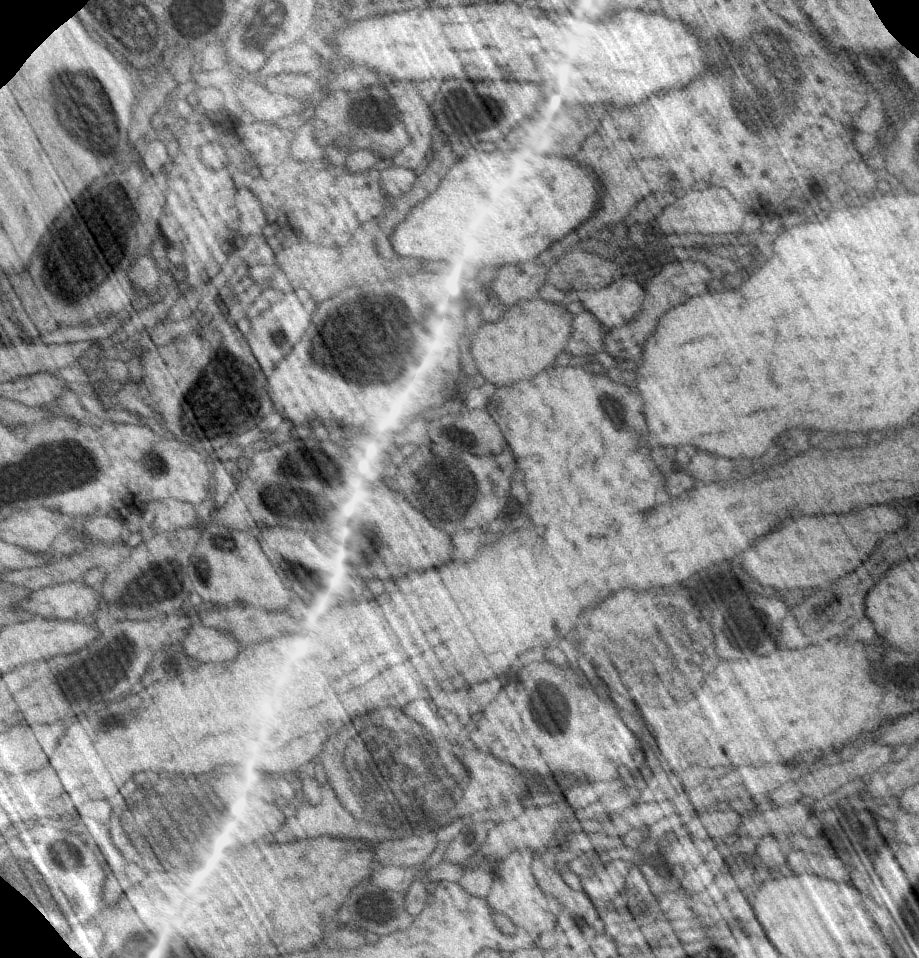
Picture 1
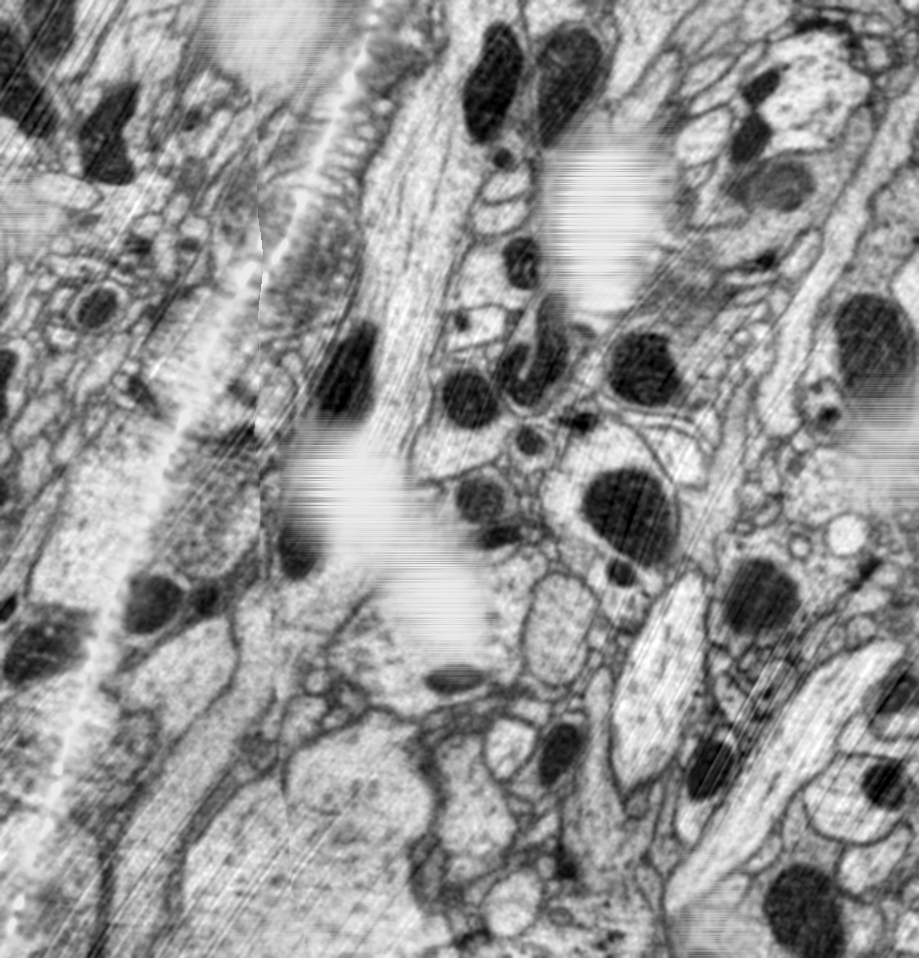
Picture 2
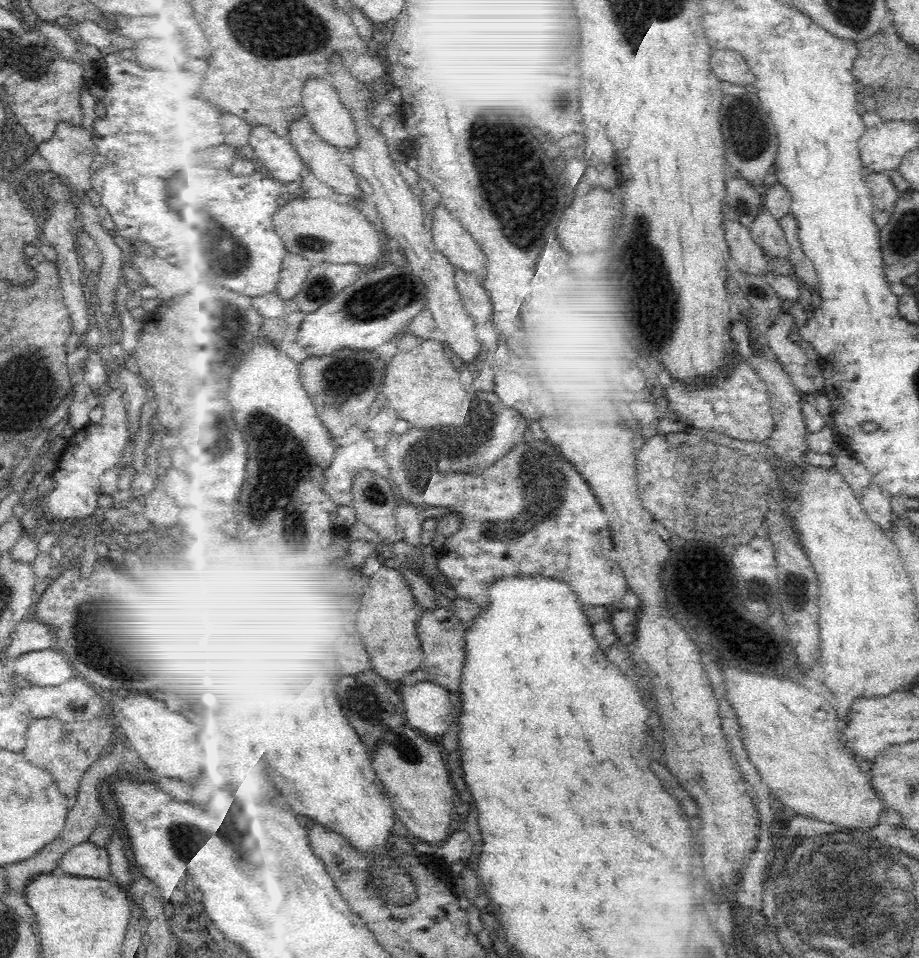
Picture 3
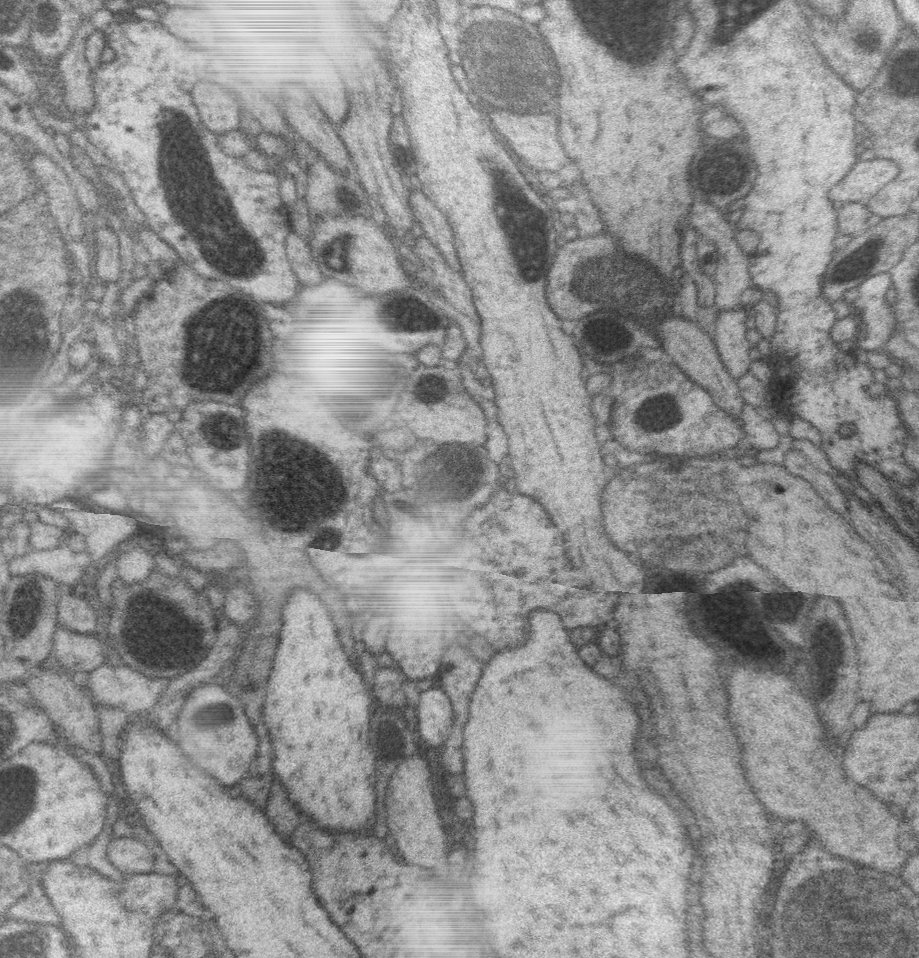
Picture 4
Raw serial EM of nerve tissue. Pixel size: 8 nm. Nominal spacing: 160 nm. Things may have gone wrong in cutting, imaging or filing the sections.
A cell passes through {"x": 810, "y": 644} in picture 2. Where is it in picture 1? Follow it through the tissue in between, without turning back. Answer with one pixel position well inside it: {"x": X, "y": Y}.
{"x": 264, "y": 106}

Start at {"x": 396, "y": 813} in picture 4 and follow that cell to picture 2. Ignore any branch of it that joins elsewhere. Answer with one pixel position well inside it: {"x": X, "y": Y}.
{"x": 510, "y": 907}

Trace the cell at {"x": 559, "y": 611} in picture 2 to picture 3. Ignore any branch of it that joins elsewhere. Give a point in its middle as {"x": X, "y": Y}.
{"x": 387, "y": 619}

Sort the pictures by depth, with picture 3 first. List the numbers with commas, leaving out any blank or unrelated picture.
3, 4, 1, 2

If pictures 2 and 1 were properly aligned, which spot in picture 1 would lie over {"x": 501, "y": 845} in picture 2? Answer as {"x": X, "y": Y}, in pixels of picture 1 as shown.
{"x": 680, "y": 252}

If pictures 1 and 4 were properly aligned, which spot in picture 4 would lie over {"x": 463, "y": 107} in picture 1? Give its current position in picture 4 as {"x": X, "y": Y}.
{"x": 215, "y": 727}

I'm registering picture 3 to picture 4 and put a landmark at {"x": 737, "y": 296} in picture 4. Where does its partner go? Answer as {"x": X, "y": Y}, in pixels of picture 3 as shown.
{"x": 783, "y": 266}

